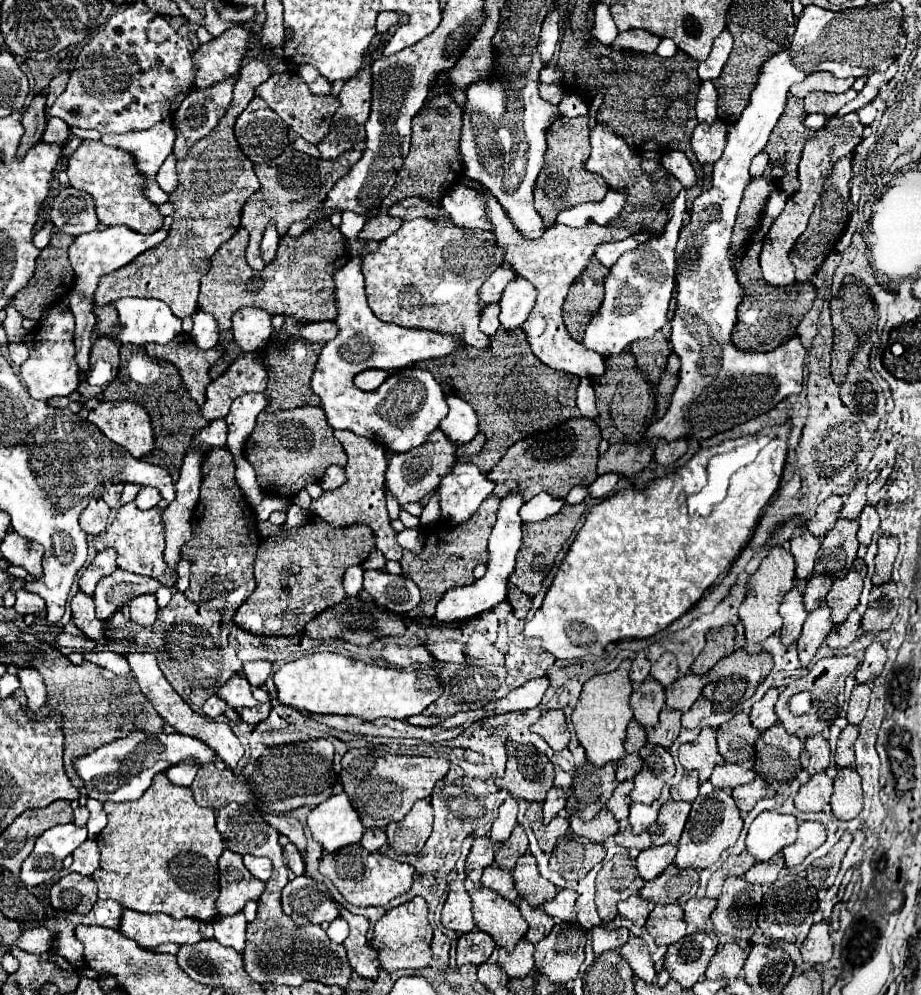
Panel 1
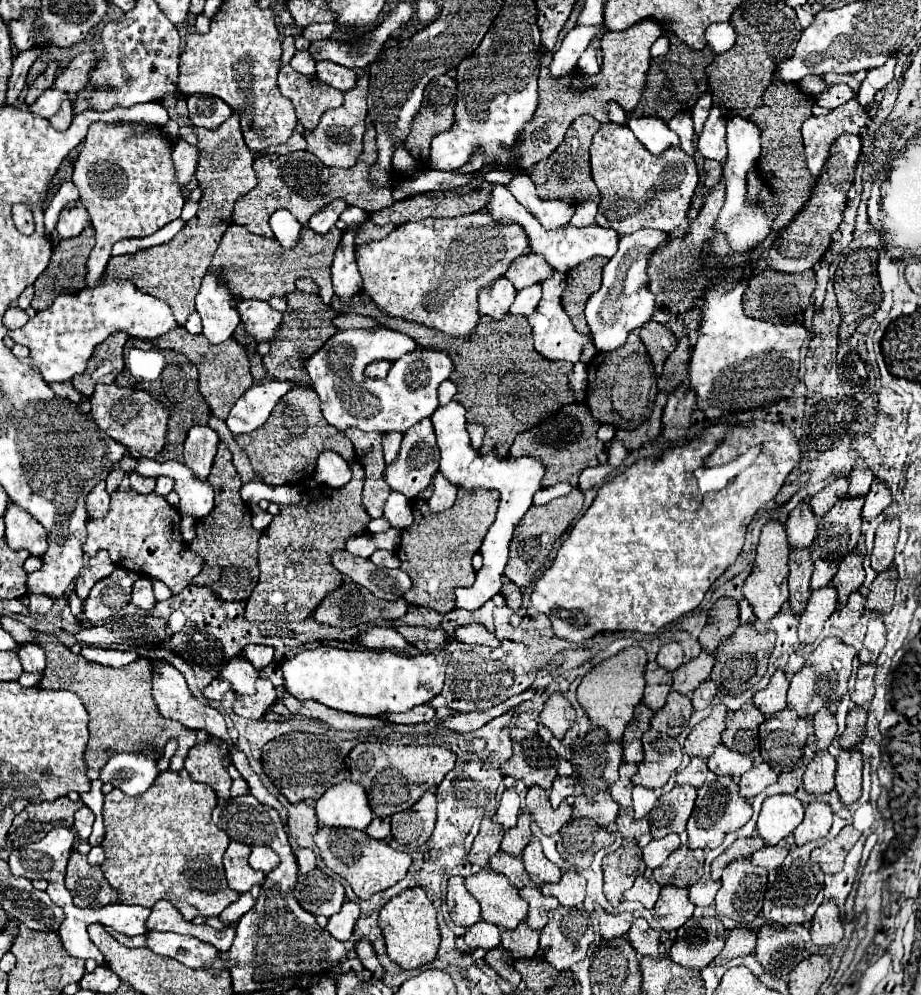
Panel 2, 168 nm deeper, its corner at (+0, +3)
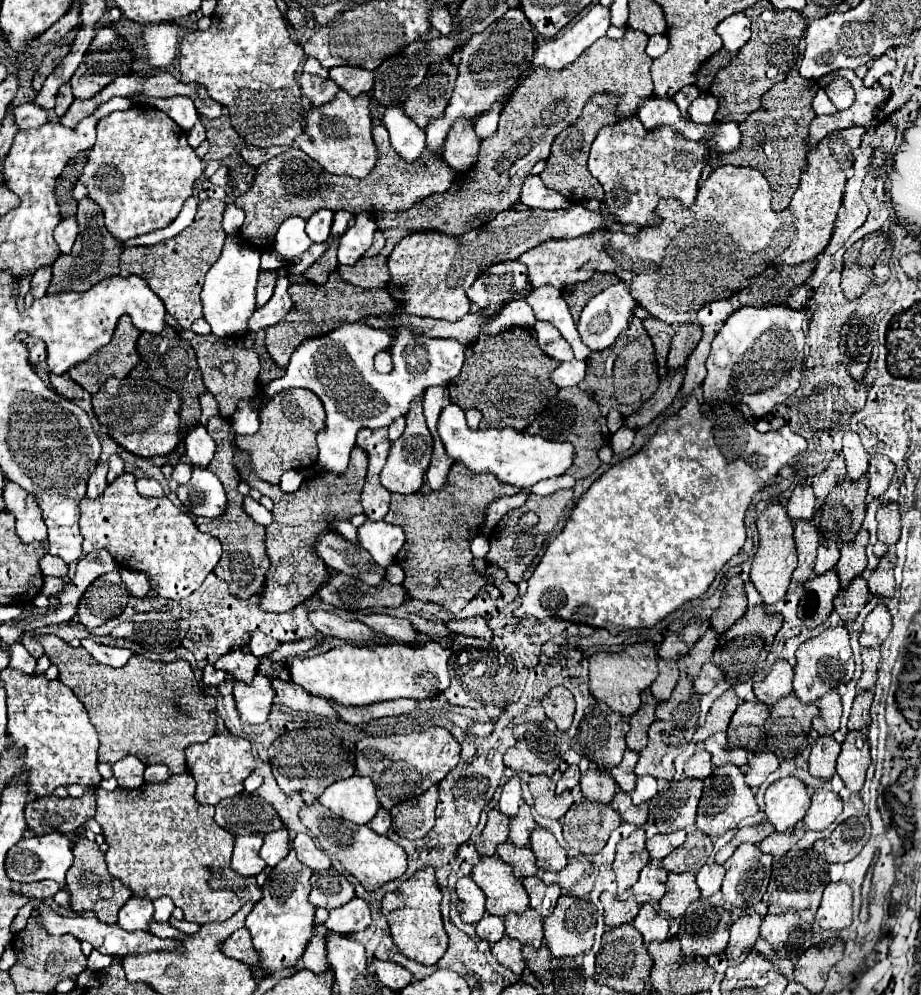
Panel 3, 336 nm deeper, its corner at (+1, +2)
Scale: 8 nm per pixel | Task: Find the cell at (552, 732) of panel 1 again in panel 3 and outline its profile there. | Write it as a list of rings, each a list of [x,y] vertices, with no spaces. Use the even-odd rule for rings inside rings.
[[[564,686],[552,688],[544,698],[542,706],[546,710],[546,716],[556,724],[560,732],[566,732],[574,718],[574,696]]]

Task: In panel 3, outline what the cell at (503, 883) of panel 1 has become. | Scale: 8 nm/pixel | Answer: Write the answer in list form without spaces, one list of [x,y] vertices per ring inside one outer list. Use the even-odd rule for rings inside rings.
[[[504,842],[504,844],[500,844],[500,846],[496,848],[496,854],[498,854],[506,864],[512,866],[512,872],[514,872],[520,880],[538,874],[538,868],[536,868],[536,864],[534,864],[534,854],[532,854],[532,850],[530,850],[528,846],[516,848],[514,844]]]

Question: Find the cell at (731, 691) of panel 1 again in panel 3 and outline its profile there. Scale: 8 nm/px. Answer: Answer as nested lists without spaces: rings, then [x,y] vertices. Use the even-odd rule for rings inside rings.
[[[754,606],[754,608],[746,610],[746,614],[732,628],[728,628],[728,632],[718,636],[714,664],[720,668],[720,672],[732,686],[736,686],[740,682],[748,682],[760,670],[764,670],[766,656],[770,652],[770,646],[772,646],[774,636],[780,630],[780,626],[782,626],[782,616],[778,616],[778,614],[770,616],[764,612],[764,606]]]

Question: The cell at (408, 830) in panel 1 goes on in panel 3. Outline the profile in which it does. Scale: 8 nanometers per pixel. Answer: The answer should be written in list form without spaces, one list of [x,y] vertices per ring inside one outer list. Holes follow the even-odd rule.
[[[428,788],[422,796],[396,804],[392,814],[392,830],[406,840],[420,840],[434,828],[434,810],[438,802],[438,788]]]

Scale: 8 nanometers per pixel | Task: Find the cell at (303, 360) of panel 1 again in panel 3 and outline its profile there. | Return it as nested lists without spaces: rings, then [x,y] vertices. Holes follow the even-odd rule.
[[[336,270],[330,274],[330,278],[322,286],[316,286],[312,282],[290,286],[290,298],[294,302],[292,310],[278,324],[274,324],[266,330],[266,350],[278,368],[288,366],[292,352],[304,340],[318,338],[326,332],[332,332],[334,328],[338,328],[342,324],[358,322],[366,314],[382,316],[382,314],[392,314],[398,308],[398,304],[392,300],[392,296],[388,296],[386,288],[372,288],[372,290],[356,288],[356,286],[348,284],[346,280],[342,280],[342,276]]]

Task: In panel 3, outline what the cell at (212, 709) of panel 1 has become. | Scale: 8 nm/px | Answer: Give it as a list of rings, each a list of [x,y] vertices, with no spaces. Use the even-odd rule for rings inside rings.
[[[206,666],[204,668],[204,674],[202,674],[202,680],[204,680],[204,686],[216,688],[216,686],[220,686],[226,680],[226,672],[216,670],[214,666]]]

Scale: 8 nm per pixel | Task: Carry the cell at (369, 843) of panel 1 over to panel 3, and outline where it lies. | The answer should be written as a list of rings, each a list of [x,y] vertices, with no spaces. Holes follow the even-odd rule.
[[[380,808],[378,814],[370,820],[368,826],[370,826],[376,834],[386,834],[388,828],[390,828],[390,812],[384,810],[384,808]]]

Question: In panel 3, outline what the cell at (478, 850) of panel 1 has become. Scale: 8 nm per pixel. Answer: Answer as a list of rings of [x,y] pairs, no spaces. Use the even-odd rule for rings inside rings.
[[[498,810],[488,812],[486,828],[482,830],[482,836],[478,840],[478,854],[480,856],[494,856],[496,846],[508,840],[508,822],[510,822],[510,818],[500,814]]]

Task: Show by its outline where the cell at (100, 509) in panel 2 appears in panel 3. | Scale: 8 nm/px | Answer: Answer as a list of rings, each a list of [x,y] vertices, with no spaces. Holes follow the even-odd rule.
[[[98,464],[96,470],[92,472],[90,480],[88,480],[88,492],[86,492],[86,498],[90,500],[98,500],[106,488],[106,472],[108,472],[108,464]]]

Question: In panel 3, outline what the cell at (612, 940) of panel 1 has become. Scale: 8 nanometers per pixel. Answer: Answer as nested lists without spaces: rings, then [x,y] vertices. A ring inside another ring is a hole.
[[[604,892],[600,896],[600,902],[604,906],[604,924],[610,926],[610,928],[616,928],[616,926],[622,926],[622,924],[628,924],[636,918],[638,914],[638,904],[634,900],[628,900],[628,902],[618,902],[612,898],[612,894]]]

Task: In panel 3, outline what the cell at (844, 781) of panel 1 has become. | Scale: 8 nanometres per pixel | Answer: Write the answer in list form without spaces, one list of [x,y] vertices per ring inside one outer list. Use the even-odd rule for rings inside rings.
[[[848,732],[846,740],[842,742],[836,772],[850,792],[860,792],[868,766],[870,766],[870,746],[866,738],[858,732]]]

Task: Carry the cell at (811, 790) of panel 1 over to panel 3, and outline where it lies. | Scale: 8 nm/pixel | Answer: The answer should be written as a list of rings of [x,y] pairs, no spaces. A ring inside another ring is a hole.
[[[822,736],[812,744],[812,752],[810,752],[810,774],[822,782],[828,782],[834,776],[834,766],[836,766],[836,758],[840,754],[840,744],[830,738],[830,736]]]

